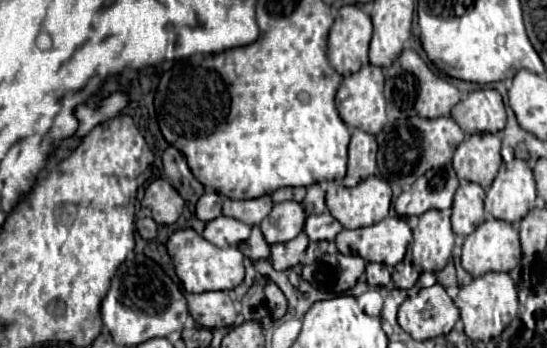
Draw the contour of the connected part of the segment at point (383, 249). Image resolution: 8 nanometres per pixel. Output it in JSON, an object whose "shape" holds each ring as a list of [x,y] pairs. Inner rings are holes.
{"shape":[[[387,217],[355,231],[343,229],[335,243],[343,255],[359,255],[365,261],[393,267],[403,259],[407,245],[411,243],[411,227],[403,217]]]}

